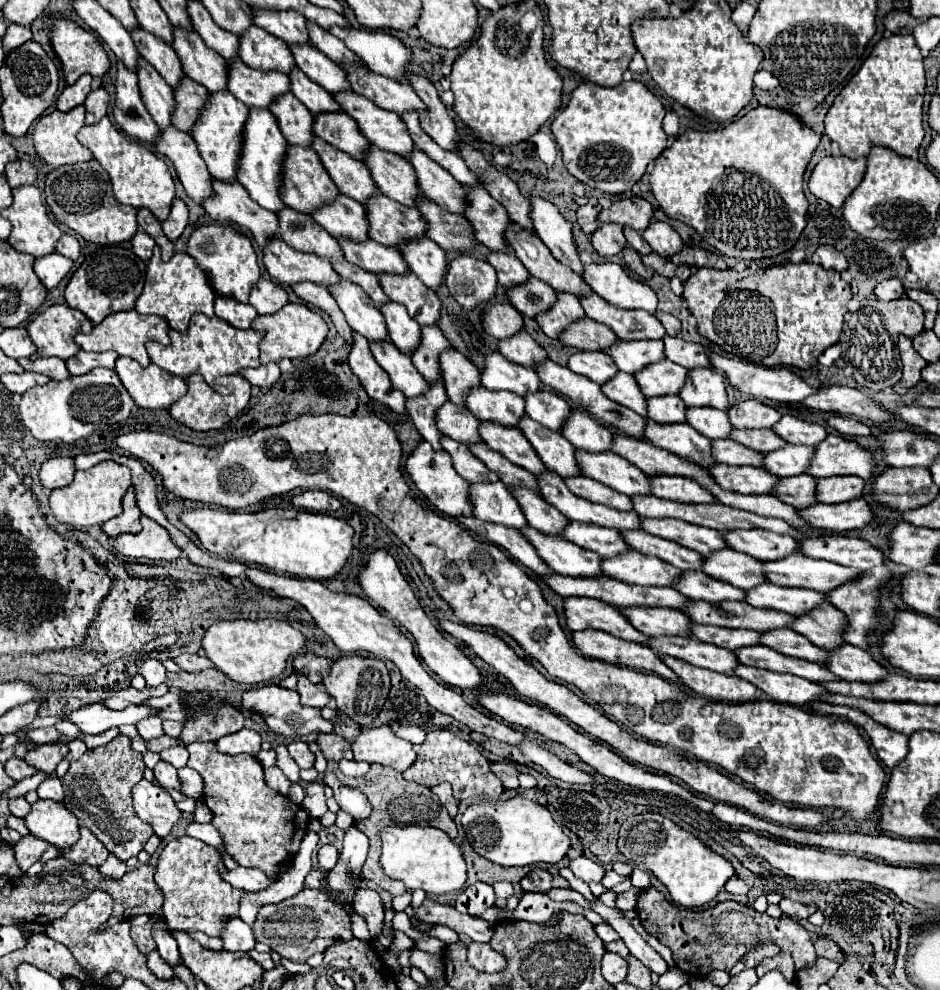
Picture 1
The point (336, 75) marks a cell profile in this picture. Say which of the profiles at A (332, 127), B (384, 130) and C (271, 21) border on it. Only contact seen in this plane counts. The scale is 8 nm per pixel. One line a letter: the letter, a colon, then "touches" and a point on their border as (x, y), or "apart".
A: apart
B: touches (342, 92)
C: touches (300, 44)

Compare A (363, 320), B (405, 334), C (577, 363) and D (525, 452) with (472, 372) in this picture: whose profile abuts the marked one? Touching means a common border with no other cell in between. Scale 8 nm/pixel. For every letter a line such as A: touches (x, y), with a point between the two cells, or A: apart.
A: apart
B: apart
C: apart
D: apart

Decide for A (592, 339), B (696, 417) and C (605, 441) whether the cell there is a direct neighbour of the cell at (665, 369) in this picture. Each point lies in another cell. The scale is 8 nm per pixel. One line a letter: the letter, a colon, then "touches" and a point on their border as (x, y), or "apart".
A: apart
B: apart
C: apart

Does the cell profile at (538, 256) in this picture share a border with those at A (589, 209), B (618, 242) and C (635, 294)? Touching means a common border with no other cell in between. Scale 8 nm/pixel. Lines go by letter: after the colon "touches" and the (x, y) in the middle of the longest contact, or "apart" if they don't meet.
A: apart
B: apart
C: touches (587, 283)

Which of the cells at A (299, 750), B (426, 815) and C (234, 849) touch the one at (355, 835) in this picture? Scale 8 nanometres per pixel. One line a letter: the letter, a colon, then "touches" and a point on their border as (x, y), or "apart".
A: apart
B: touches (368, 849)
C: apart

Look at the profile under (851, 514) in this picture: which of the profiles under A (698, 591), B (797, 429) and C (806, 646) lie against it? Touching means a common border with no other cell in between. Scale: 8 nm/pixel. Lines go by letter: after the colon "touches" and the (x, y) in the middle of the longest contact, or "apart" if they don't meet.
A: apart
B: apart
C: apart

